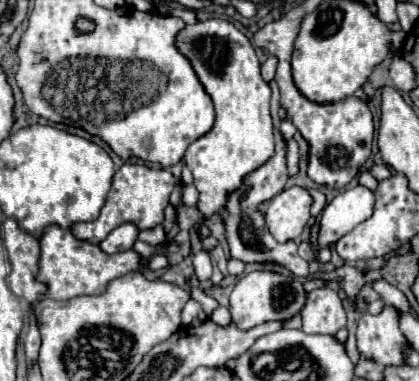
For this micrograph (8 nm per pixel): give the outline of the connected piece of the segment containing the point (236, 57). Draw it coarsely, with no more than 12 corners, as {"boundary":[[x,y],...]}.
{"boundary":[[226,20],[176,46],[216,108],[184,154],[210,218],[274,154],[270,86]]}

